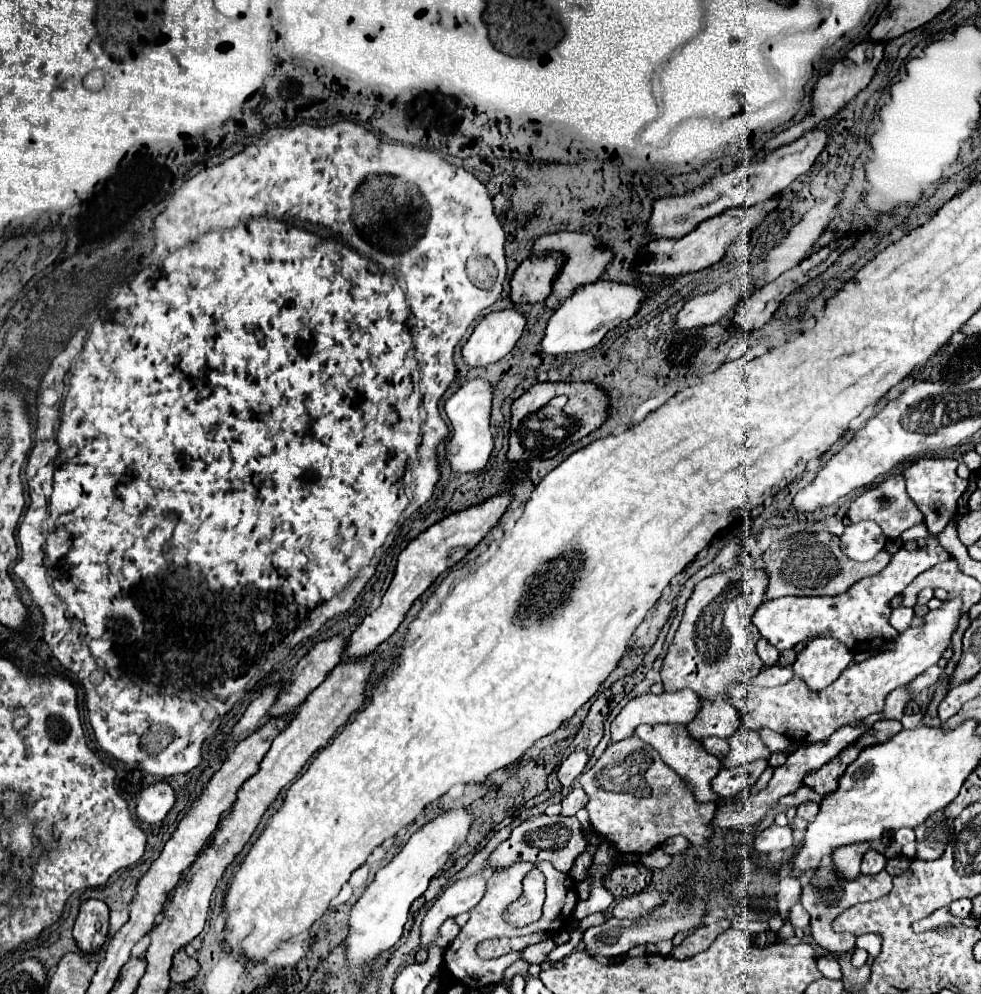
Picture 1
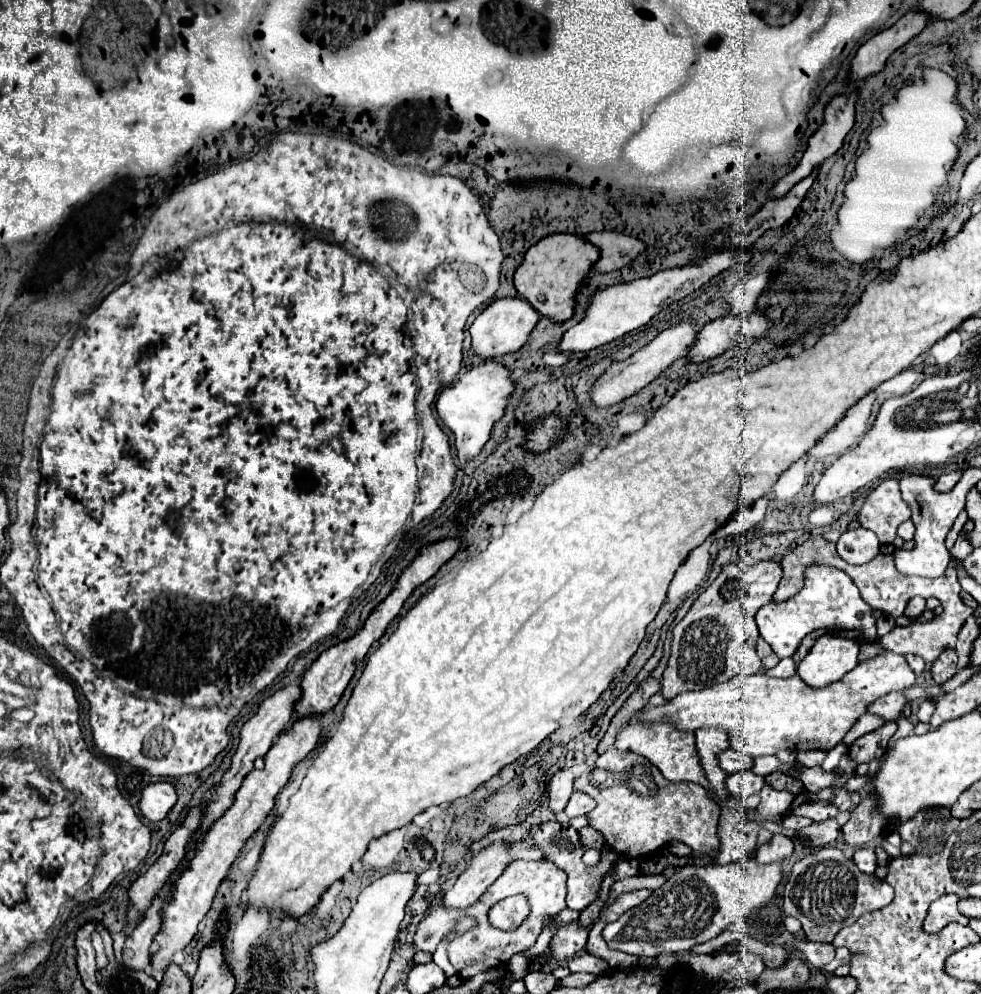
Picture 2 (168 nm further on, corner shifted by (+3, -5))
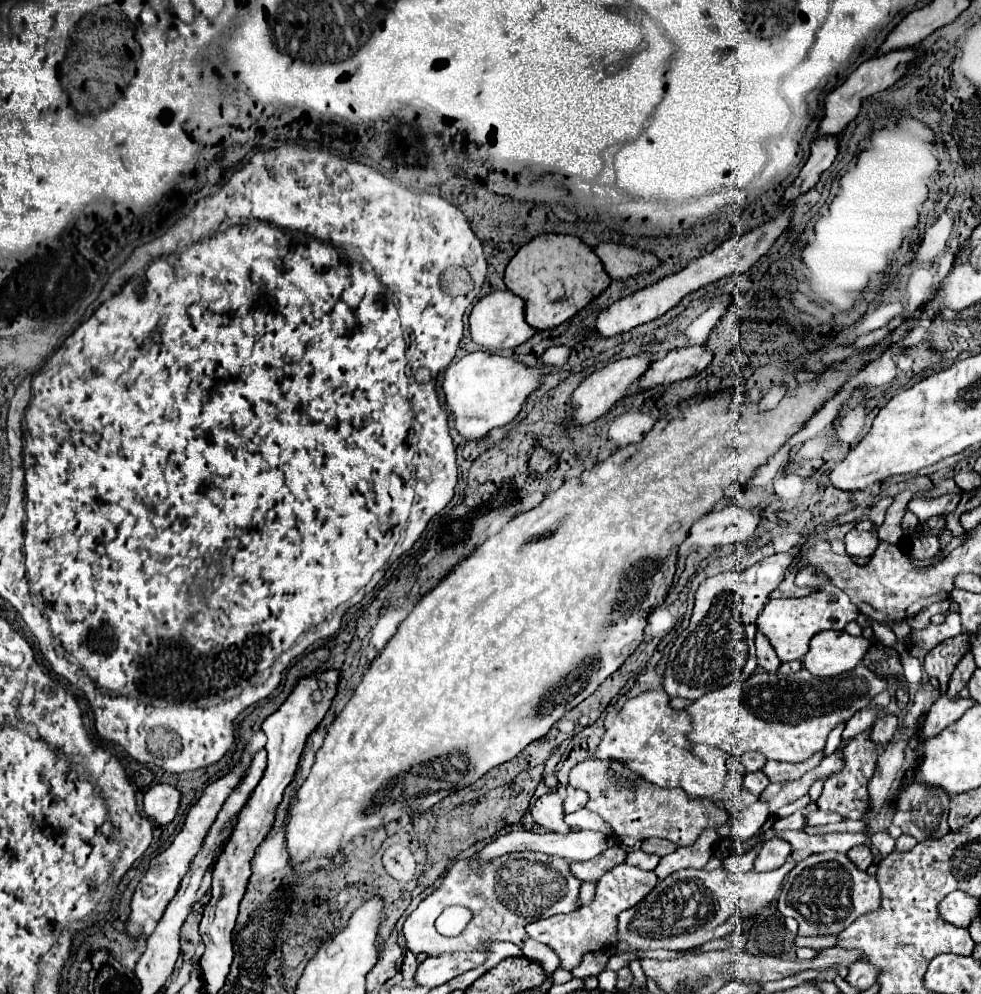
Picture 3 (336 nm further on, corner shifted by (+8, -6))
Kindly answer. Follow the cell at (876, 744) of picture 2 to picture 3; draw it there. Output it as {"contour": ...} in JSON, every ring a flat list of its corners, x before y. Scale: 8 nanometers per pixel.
{"contour":[[886,713,886,715,876,719,876,723,872,727,872,741,886,745,886,743,892,741,896,729,898,729,898,717,892,715,892,713]]}

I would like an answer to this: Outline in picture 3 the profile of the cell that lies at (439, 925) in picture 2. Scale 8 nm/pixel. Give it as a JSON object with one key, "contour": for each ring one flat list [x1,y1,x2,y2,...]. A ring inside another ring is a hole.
{"contour":[[528,851,528,853,506,853,502,857,496,857,496,861,486,861,482,863,480,869,472,867,472,857,468,859,458,859,450,865,448,873,444,875,440,887,428,895,412,913,410,917,404,921,404,937,406,937,406,945,412,953,426,953,426,955,440,955,444,951,482,951,482,945,486,941,510,941,514,945,518,945,522,949,522,953,538,963,542,963,546,973,552,973,560,967,558,955,548,947,542,945,538,941,534,941,528,933,526,933,526,925,530,921,536,919,546,919,558,913,572,913,580,907,580,885,582,881,578,881,572,873,570,873,570,865,566,859,560,857,552,857,552,855,544,855,544,853,536,853,536,851],[450,905,462,905,468,907,472,911,472,919,466,925,466,929,456,935,456,937,444,937,436,931,434,921,436,917]]}

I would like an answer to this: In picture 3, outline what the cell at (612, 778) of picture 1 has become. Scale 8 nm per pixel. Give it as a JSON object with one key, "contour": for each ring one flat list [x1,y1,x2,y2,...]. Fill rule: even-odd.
{"contour":[[582,761,570,771,570,785,566,787,568,795,564,801,564,811,574,813,588,802,586,807,608,821,614,827,616,837,660,837,680,847,690,847,704,829,718,829,728,821,728,811,718,807,712,799,690,799,682,789,664,789,652,785,618,761],[570,785,578,789,570,789]]}

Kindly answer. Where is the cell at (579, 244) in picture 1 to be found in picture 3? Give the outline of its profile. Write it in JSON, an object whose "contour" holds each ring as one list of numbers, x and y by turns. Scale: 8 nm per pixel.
{"contour":[[602,243,594,249,594,253,600,257,610,279,628,279,650,273,656,267,660,267,660,259,656,255,626,245]]}

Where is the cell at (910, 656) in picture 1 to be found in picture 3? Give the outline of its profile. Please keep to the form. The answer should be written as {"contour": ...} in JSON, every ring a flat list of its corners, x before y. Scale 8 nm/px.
{"contour":[[864,663,834,677,814,677,806,669,800,669,796,675,758,671,746,683,710,691,686,709,694,723,690,741,718,747,734,757,758,751,766,759,800,763,822,751,828,733,838,723,848,721,858,709,864,709,884,689,886,679,874,675]]}

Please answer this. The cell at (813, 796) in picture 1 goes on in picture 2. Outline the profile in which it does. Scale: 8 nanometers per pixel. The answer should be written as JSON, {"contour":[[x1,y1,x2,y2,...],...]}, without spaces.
{"contour":[[809,802,809,804,801,804,797,808,793,808,793,814,799,814,799,816,807,816,815,822,823,822,827,818,833,818,837,814,837,808,833,804,827,804,827,802]]}

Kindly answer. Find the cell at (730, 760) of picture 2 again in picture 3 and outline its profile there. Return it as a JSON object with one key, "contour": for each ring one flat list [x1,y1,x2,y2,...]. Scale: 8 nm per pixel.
{"contour":[[746,753,742,757,742,765,746,771,760,771,766,765,766,757,762,757,762,753]]}

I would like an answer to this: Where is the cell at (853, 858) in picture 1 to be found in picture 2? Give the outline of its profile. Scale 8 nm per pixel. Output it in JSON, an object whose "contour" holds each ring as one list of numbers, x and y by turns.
{"contour":[[863,794,859,806,851,812,849,822,843,824,843,840,851,848,863,848,873,844,883,830,883,818,877,814,875,796]]}

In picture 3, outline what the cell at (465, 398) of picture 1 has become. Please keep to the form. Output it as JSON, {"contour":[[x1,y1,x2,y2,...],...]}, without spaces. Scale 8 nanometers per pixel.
{"contour":[[474,351,464,355,458,363,450,365,444,375,446,403,456,417,456,429,466,439,480,439,490,429,510,423,522,403,542,385,542,371,528,367,512,357,504,357,490,351]]}

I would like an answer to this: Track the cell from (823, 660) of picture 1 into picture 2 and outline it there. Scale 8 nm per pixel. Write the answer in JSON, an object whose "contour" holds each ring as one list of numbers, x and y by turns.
{"contour":[[821,636,815,640,809,654,797,666,797,674,815,688,825,688,835,680,841,680,849,670,855,668,859,644,855,640]]}

